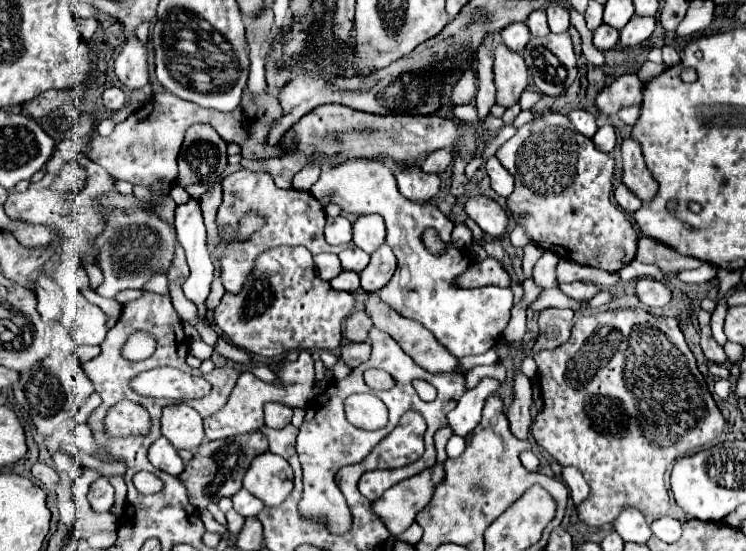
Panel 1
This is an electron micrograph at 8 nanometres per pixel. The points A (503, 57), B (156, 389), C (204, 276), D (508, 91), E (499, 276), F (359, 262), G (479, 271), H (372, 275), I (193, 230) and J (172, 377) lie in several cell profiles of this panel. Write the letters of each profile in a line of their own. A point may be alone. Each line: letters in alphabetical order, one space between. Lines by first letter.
A D
B J
C I
E G
F
H

